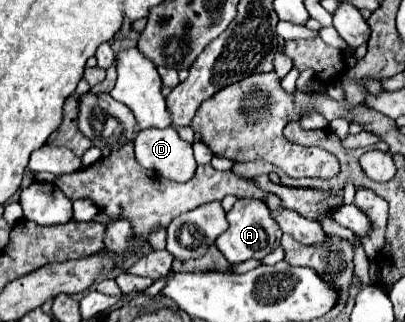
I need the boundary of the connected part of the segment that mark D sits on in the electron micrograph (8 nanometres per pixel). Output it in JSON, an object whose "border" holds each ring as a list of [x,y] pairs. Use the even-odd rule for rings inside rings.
{"border":[[[175,127],[141,131],[135,139],[135,157],[141,167],[179,183],[189,181],[197,169],[191,143],[183,141]]]}

